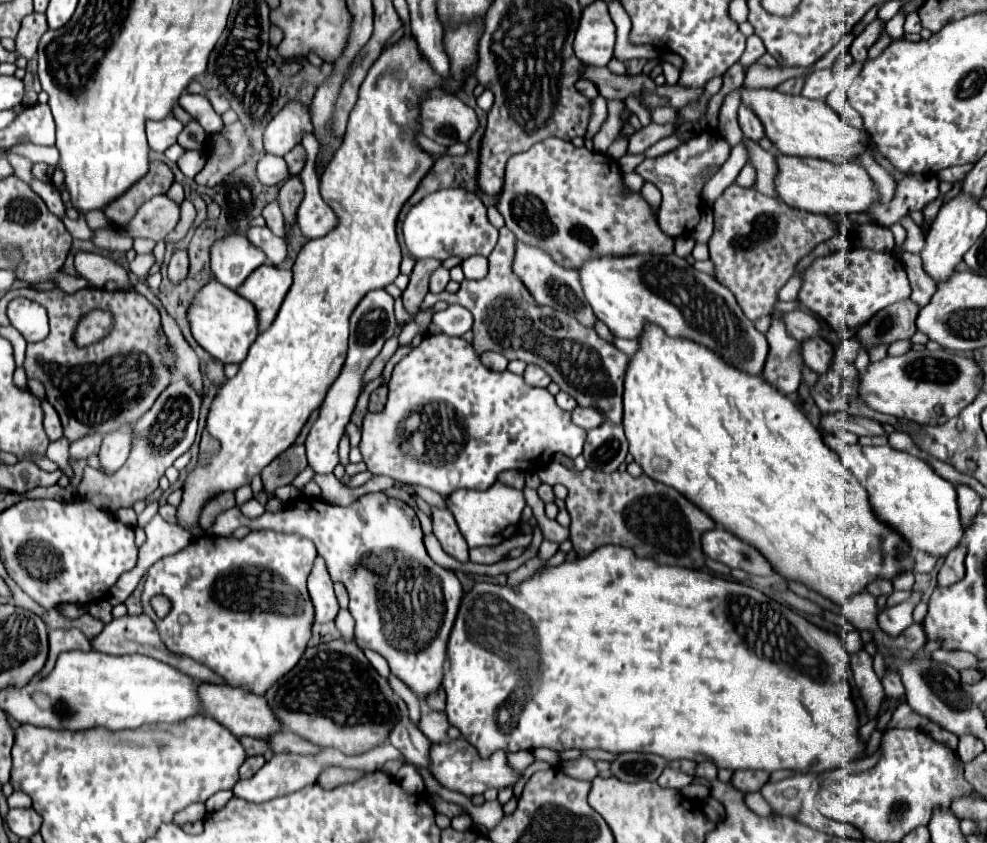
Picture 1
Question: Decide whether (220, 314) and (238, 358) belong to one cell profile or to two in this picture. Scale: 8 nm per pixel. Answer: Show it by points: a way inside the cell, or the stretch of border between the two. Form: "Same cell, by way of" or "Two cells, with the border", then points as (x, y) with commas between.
Same cell, by way of (243, 342)

